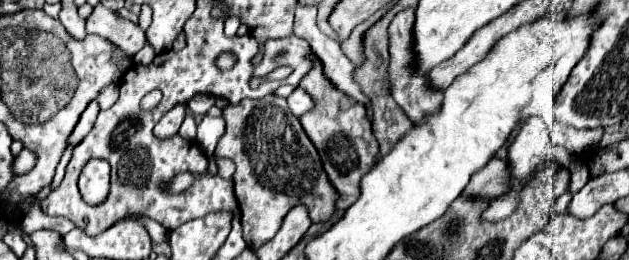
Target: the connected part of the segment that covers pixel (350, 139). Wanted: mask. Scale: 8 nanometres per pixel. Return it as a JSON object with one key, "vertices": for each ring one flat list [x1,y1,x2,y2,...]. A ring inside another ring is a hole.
{"vertices":[[318,61,314,63,310,73,302,79,300,87,314,99,312,111,302,115,300,123,302,123,308,139,314,143,314,147,322,159,322,167,338,193,336,209,346,211,360,195,362,175,366,175,376,163,378,141,372,133,370,121,366,119,364,105,356,103,352,97,342,95,338,89,334,89,332,83,322,73,322,63,318,63]]}

